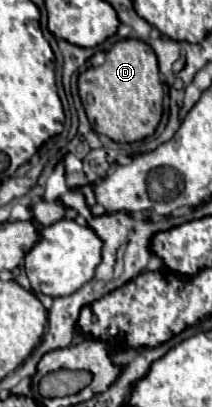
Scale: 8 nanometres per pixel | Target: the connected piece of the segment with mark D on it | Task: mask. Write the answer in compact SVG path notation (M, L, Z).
M118 40L106 54L106 62L98 68L88 68L78 78L80 98L84 102L88 120L98 134L108 136L114 142L136 142L150 136L162 118L162 82L158 72L158 58L154 50L142 40Z

